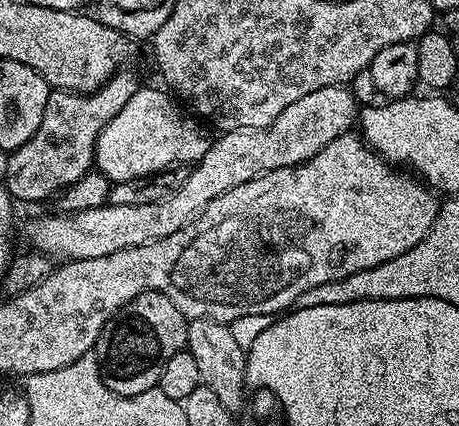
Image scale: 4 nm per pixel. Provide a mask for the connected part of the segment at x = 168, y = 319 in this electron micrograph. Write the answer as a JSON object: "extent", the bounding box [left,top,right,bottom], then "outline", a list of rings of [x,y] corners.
{"extent":[96,290,188,396],"outline":[[[155,290],[136,296],[111,318],[98,337],[96,353],[104,384],[120,396],[136,396],[155,389],[164,364],[176,352],[186,349],[187,325],[188,320],[168,296]]]}

